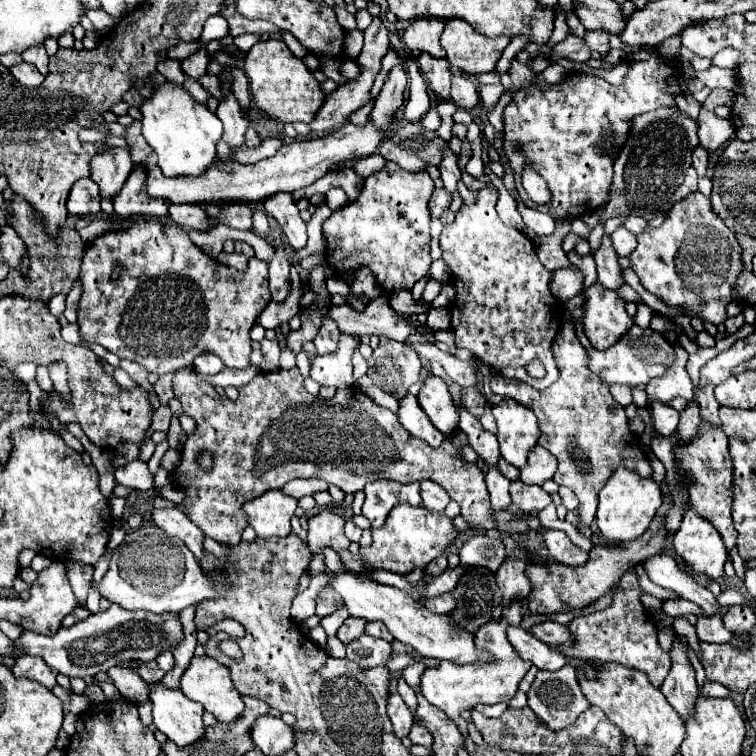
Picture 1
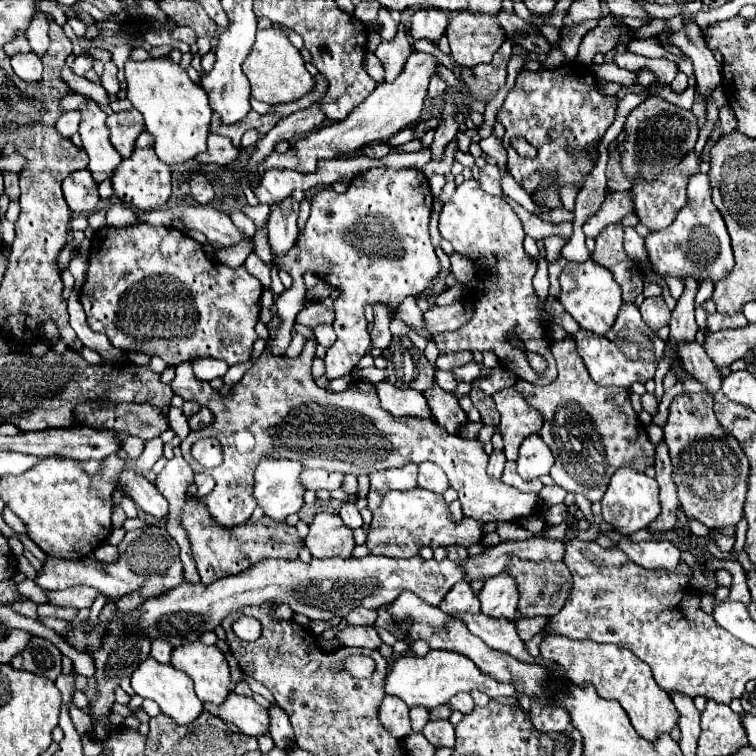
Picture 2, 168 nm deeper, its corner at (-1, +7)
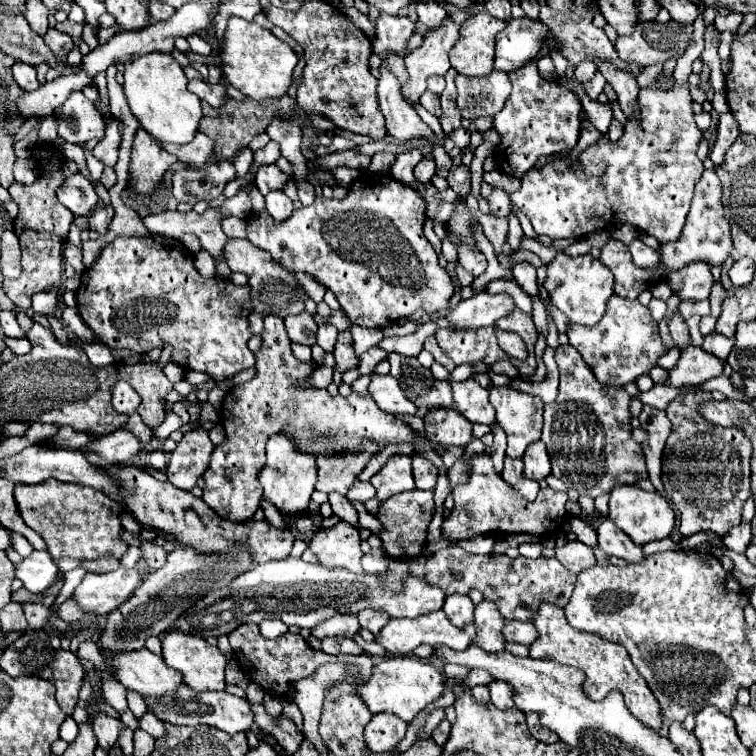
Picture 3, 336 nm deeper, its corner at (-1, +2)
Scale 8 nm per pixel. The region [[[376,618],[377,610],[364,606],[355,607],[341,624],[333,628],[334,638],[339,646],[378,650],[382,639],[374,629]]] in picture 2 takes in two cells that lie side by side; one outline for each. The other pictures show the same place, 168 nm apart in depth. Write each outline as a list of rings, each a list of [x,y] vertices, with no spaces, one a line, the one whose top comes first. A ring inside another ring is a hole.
[[[355,607],[346,615],[344,622],[351,626],[375,626],[377,610],[367,607]]]
[[[343,621],[333,628],[334,638],[339,642],[339,646],[378,650],[382,639],[374,628],[375,626],[351,626]]]

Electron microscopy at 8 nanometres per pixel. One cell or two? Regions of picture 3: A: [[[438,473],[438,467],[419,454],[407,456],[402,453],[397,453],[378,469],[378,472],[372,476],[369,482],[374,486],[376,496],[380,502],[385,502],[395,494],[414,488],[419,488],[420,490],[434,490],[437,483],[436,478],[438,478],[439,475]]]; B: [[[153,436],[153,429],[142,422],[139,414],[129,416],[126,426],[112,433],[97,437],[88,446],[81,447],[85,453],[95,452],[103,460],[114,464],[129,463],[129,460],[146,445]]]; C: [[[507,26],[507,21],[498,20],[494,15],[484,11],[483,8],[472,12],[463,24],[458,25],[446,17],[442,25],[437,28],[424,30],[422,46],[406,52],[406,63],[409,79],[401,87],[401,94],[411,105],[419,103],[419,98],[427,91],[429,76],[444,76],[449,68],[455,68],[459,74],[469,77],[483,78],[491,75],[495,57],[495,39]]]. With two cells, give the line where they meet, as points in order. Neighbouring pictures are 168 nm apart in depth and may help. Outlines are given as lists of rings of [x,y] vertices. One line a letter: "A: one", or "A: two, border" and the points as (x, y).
A: two, border (411, 456), (412, 479), (416, 487)
B: two, border (123, 428), (129, 429), (143, 444)
C: two, border (461, 26), (459, 37), (448, 53), (451, 67)

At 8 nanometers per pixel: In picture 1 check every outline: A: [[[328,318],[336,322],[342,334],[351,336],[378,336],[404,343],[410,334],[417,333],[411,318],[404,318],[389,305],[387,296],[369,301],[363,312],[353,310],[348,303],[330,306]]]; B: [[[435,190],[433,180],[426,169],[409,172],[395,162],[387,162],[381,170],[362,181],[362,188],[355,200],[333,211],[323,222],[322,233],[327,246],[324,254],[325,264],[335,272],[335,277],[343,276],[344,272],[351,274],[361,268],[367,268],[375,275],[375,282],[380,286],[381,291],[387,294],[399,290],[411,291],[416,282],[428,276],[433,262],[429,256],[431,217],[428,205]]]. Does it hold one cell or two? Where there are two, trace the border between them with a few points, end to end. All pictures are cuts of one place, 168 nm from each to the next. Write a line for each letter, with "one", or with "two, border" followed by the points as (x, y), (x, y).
A: one
B: one

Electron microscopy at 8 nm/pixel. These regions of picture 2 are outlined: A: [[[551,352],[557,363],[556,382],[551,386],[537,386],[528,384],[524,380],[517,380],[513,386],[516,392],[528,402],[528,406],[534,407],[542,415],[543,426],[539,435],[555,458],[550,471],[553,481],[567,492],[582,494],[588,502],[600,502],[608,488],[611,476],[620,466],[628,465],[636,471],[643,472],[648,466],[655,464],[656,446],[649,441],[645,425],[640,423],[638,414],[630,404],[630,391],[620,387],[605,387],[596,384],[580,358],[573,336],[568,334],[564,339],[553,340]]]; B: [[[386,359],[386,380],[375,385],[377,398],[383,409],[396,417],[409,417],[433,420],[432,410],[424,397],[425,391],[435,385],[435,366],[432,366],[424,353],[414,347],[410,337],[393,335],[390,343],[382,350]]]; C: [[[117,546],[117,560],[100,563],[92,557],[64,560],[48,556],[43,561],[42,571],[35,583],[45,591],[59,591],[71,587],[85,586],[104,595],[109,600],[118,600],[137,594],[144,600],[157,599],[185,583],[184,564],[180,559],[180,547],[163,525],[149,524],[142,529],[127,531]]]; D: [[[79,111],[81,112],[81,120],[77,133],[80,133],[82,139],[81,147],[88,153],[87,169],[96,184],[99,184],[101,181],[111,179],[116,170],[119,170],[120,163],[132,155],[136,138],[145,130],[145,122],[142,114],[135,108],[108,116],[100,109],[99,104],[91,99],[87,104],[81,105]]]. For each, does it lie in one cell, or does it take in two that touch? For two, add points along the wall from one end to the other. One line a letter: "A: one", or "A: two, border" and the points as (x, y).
A: one
B: two, border (386, 380), (399, 387), (413, 388), (422, 394)
C: one
D: two, border (108, 116), (106, 124), (109, 139), (123, 159)

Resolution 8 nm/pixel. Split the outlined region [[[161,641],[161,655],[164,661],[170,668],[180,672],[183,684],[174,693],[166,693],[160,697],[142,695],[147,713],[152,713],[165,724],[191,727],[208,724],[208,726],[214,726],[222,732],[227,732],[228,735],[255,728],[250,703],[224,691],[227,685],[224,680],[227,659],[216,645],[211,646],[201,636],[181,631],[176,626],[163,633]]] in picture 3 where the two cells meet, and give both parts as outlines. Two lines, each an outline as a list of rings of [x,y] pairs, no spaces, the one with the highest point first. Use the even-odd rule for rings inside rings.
[[[176,626],[163,633],[161,641],[161,655],[164,661],[166,661],[166,664],[170,668],[180,672],[183,678],[183,684],[187,684],[190,688],[196,689],[196,692],[225,690],[227,684],[224,680],[224,670],[227,665],[227,659],[221,654],[216,645],[211,646],[201,636],[181,631]]]
[[[181,684],[174,693],[166,693],[160,697],[142,695],[142,699],[146,704],[147,713],[152,713],[165,724],[191,727],[208,724],[208,726],[214,726],[222,732],[227,732],[228,735],[255,728],[250,703],[236,695],[228,694],[227,691],[196,692],[196,689],[190,688],[187,684]]]

